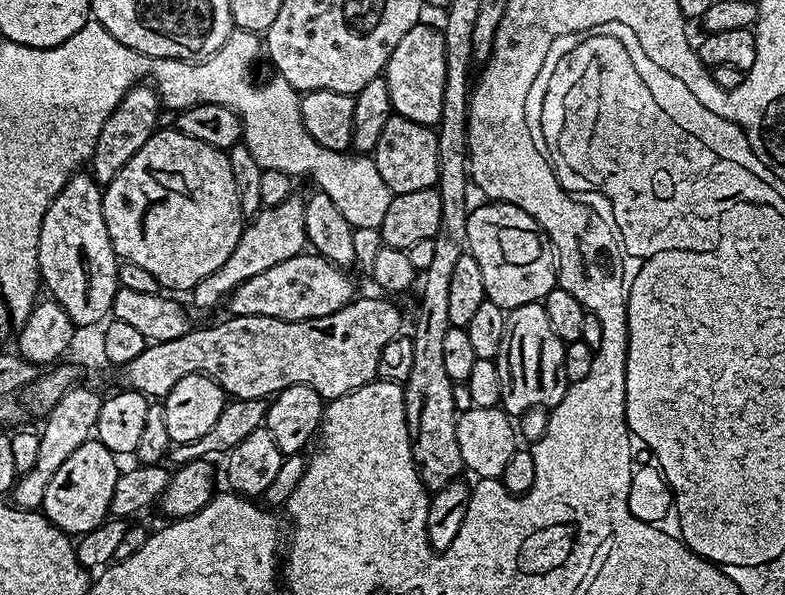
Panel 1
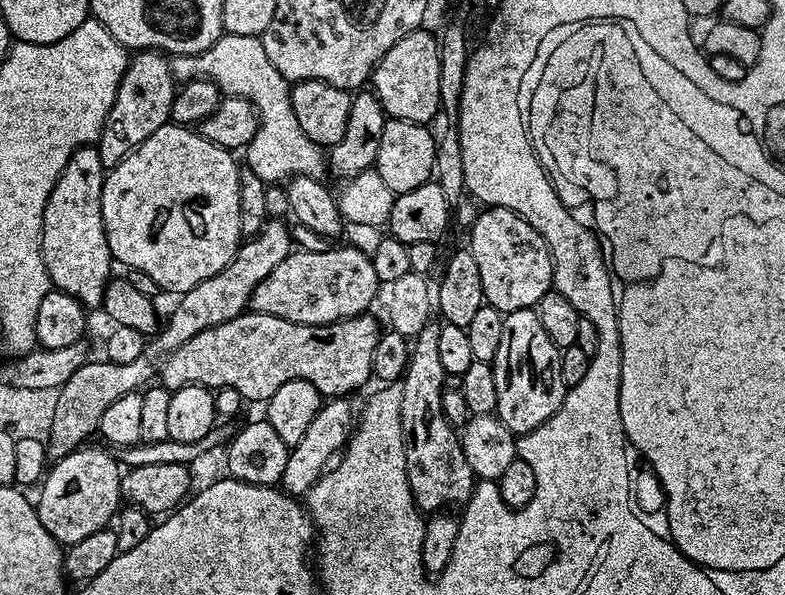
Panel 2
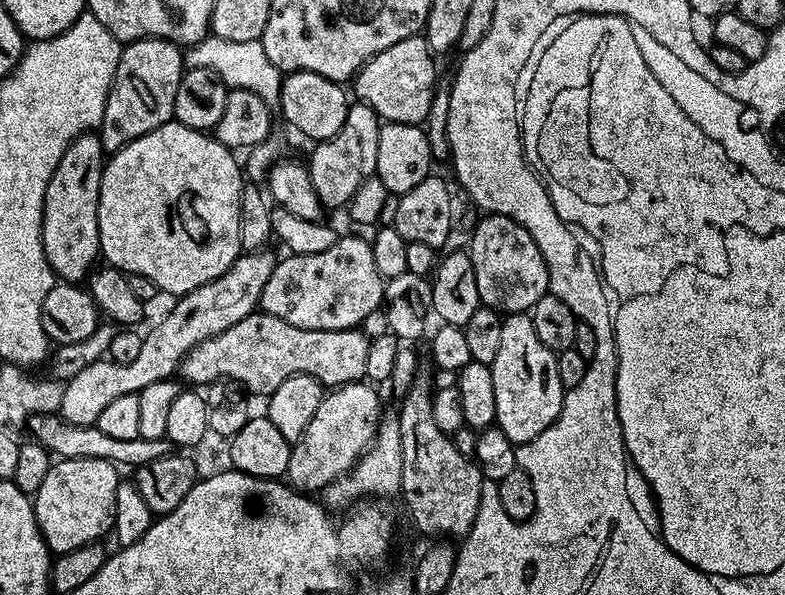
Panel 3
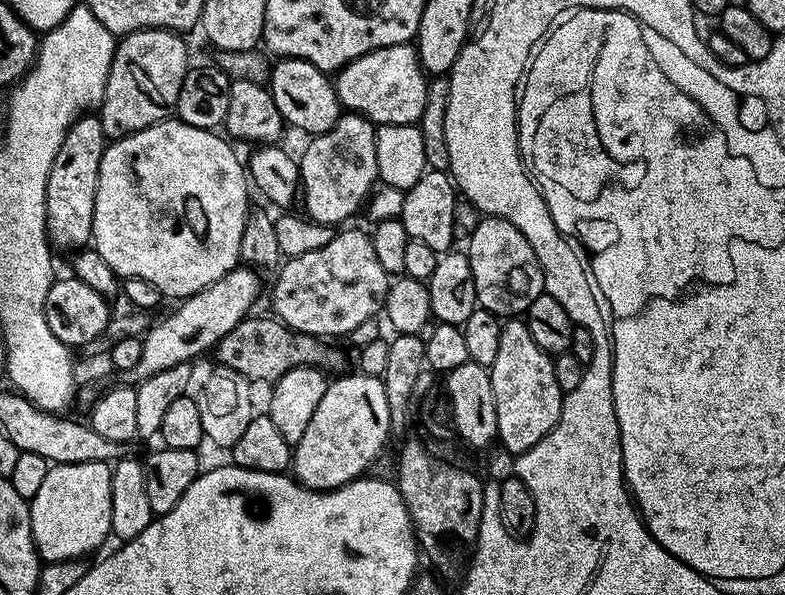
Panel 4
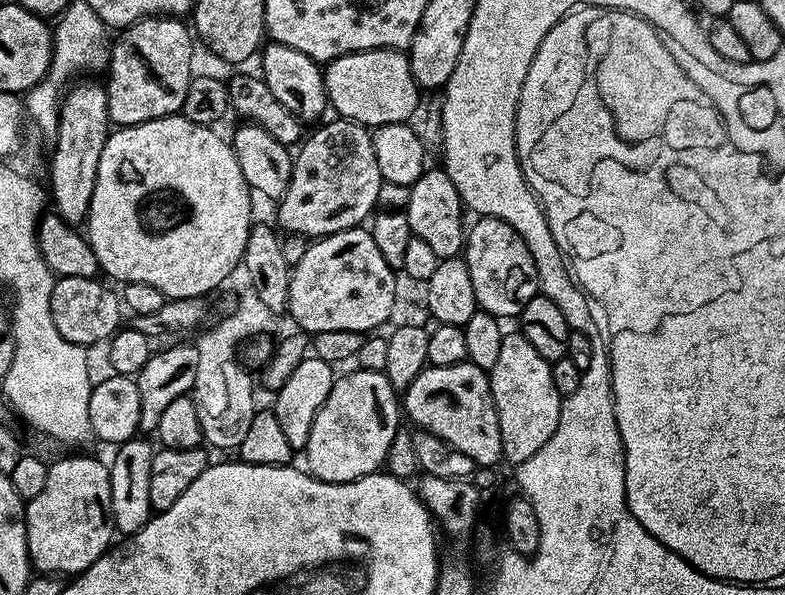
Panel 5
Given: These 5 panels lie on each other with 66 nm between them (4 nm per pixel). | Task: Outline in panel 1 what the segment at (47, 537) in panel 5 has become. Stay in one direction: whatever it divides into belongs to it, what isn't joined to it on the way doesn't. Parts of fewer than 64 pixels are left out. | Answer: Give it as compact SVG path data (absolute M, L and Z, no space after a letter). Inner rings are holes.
M89 438L50 478L50 486L46 486L46 498L42 505L44 517L55 526L76 538L81 534L94 530L109 519L112 507L110 498L114 498L114 482L118 482L122 468L116 465L117 453L112 452L102 442Z

